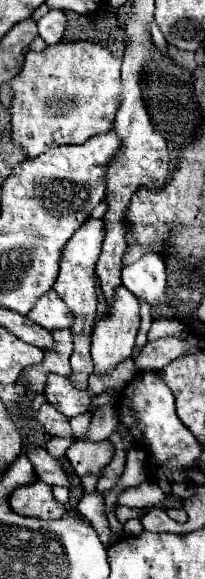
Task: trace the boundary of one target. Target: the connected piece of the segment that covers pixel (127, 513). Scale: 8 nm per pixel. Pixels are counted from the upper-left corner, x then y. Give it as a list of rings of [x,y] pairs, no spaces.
[[[119,505],[119,508],[117,508],[116,511],[116,516],[121,524],[125,524],[130,519],[140,519],[143,516],[143,513],[141,509],[139,509],[138,514],[138,508],[129,508]]]

